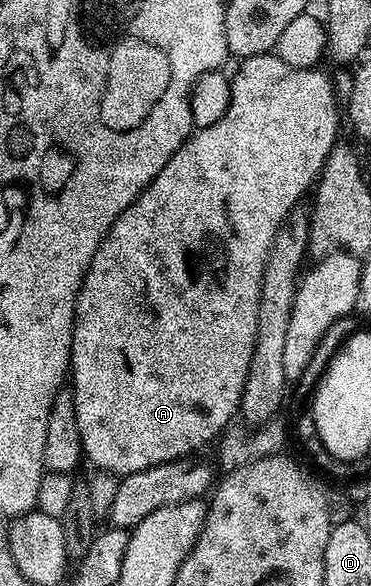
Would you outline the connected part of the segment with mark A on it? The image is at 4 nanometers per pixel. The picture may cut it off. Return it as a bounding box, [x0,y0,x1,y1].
[70,53,342,477]

